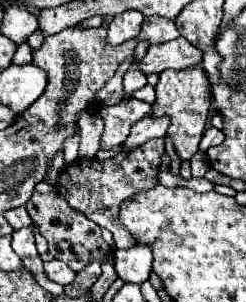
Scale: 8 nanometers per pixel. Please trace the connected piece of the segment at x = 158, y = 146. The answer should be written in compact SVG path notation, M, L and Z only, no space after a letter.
M164 138L148 140L136 148L132 148L122 162L114 160L98 160L98 158L78 158L72 164L64 166L56 178L44 178L48 184L52 184L68 202L70 208L78 210L90 220L96 220L98 226L112 232L116 248L132 248L136 244L136 238L128 232L128 228L120 222L118 212L120 204L128 198L132 198L138 192L146 192L158 184L158 172L160 172L160 158L164 156Z

